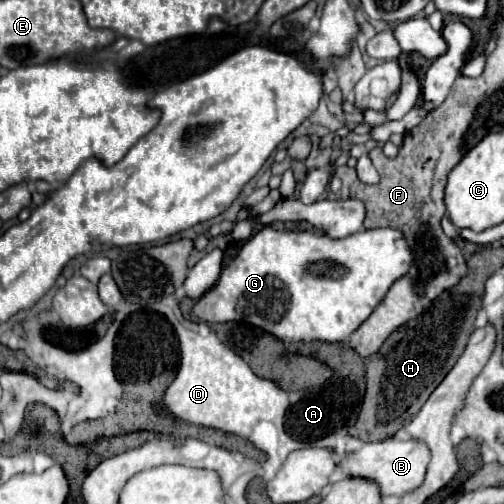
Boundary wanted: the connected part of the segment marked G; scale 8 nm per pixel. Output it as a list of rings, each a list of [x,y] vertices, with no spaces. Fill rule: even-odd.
[[[264,227],[244,243],[240,255],[236,255],[220,273],[216,285],[194,303],[192,313],[206,323],[246,321],[282,341],[344,343],[370,317],[394,281],[410,271],[412,261],[414,253],[408,247],[404,233],[392,227],[366,229],[344,239],[332,239],[314,231],[278,231]]]

